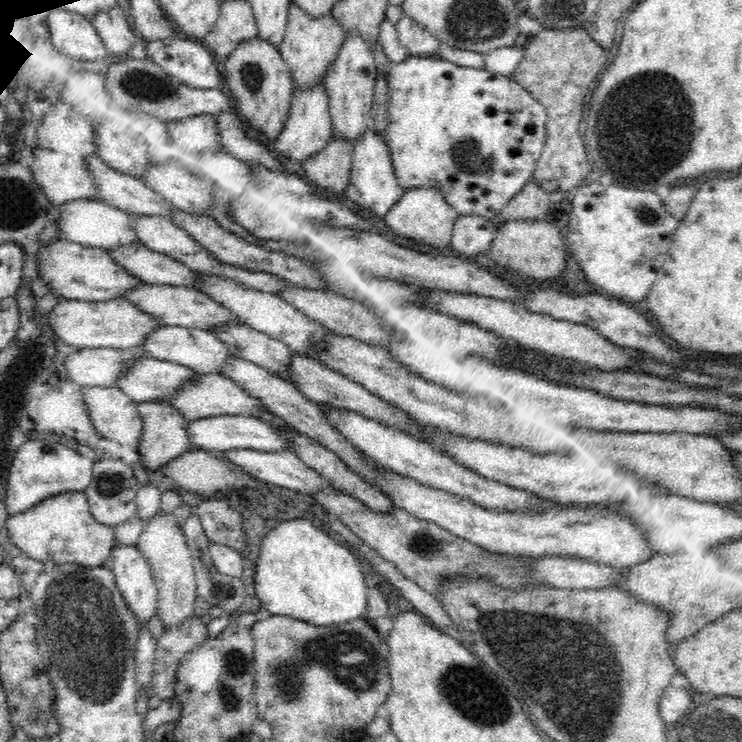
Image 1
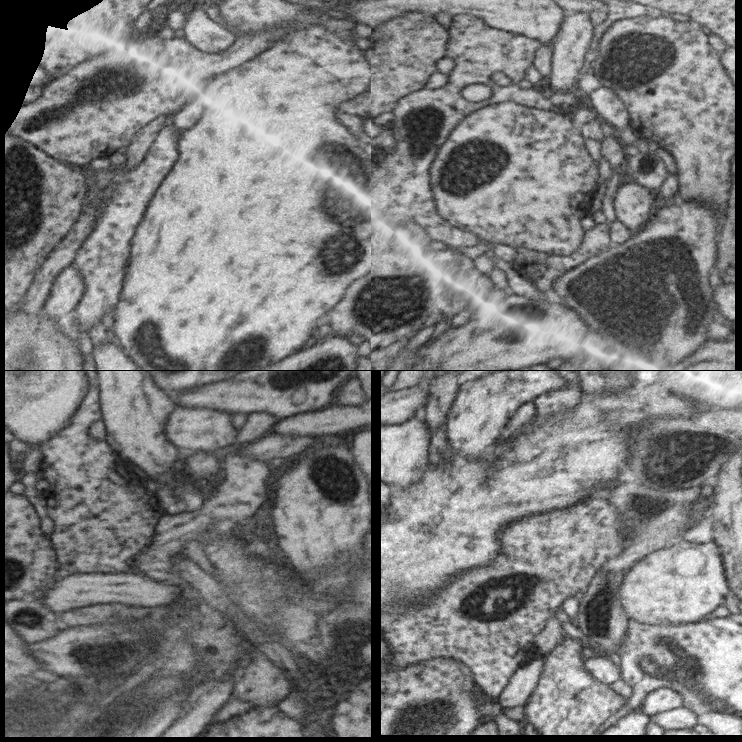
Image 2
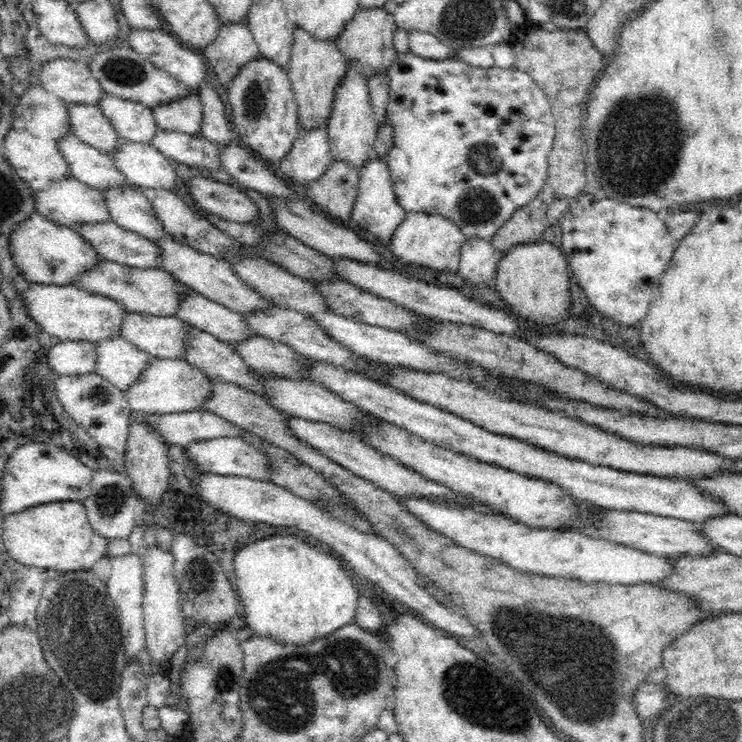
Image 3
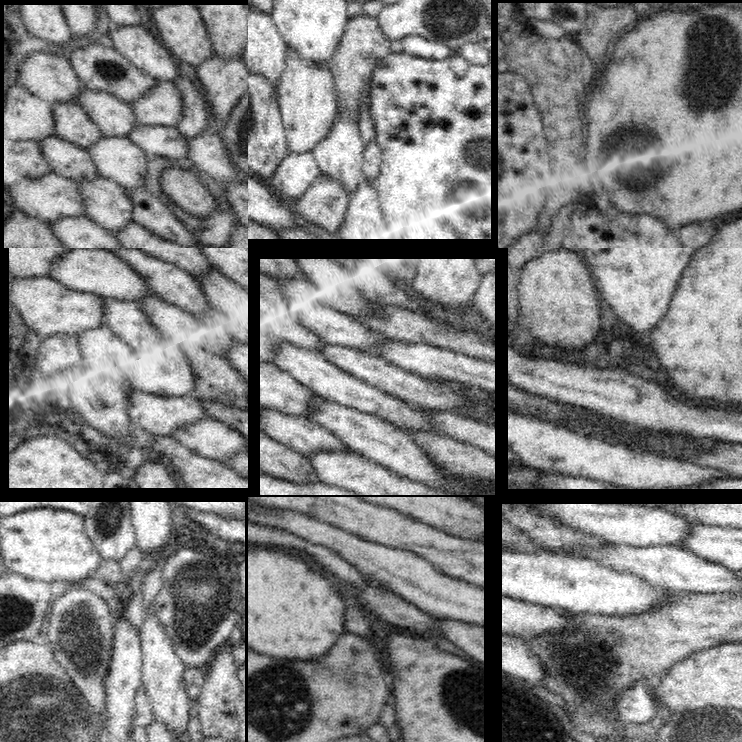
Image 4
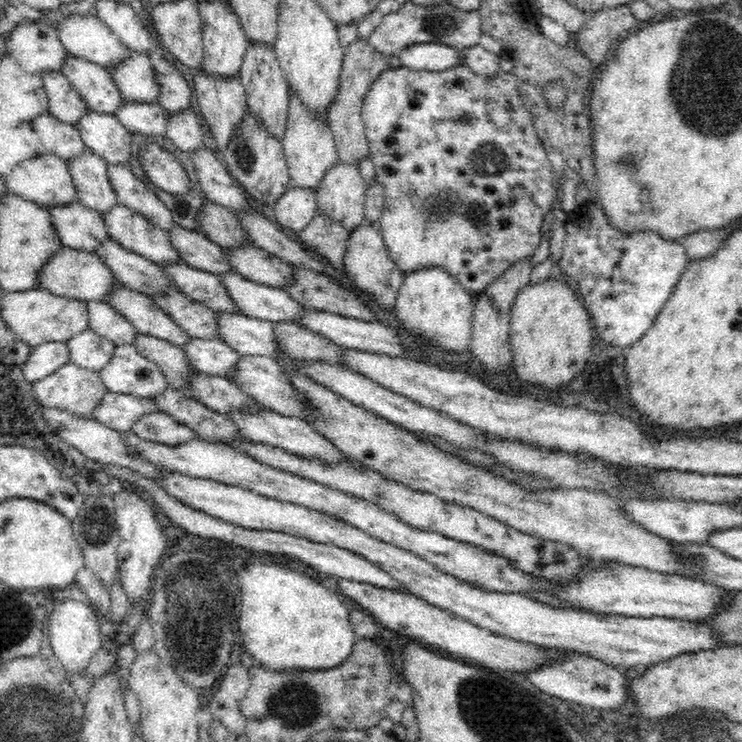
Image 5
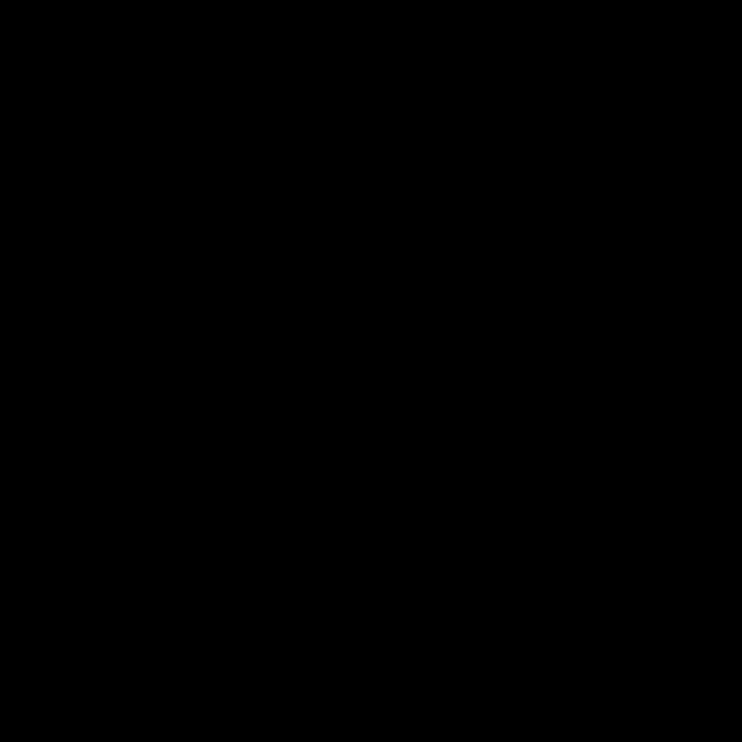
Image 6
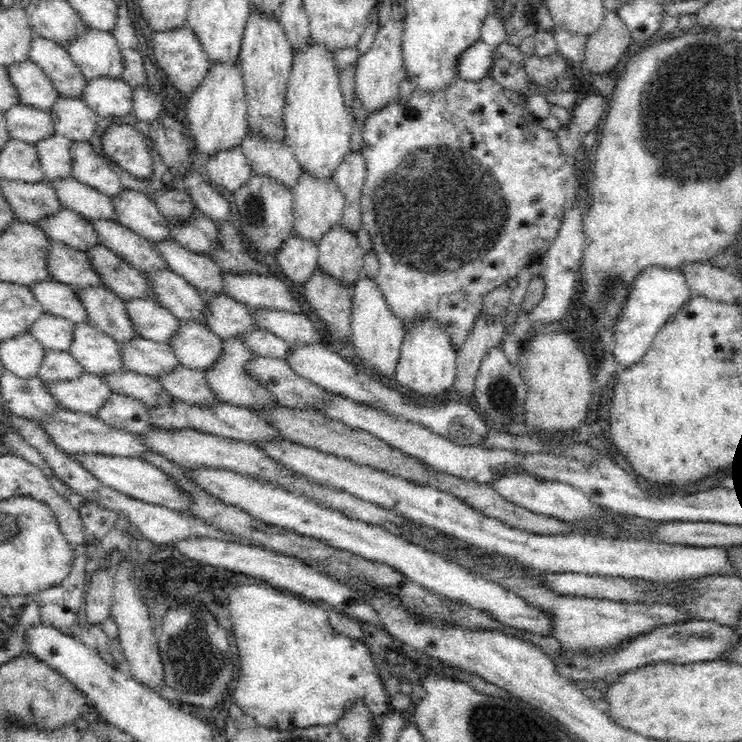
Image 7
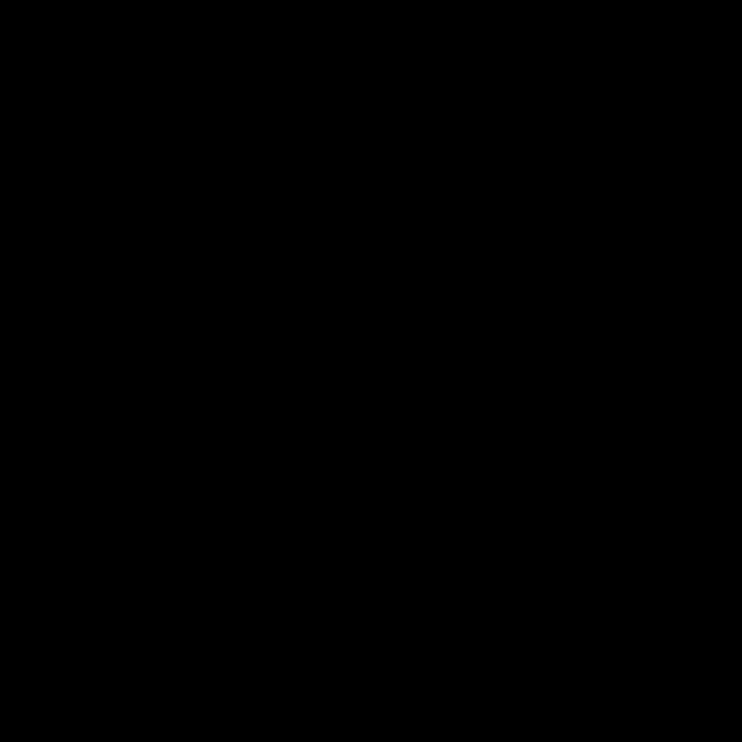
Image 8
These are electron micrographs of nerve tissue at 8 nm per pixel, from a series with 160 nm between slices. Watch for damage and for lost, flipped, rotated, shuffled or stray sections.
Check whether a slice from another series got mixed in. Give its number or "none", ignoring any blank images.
2

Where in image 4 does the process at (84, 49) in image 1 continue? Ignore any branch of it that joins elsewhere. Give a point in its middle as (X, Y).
(42, 16)

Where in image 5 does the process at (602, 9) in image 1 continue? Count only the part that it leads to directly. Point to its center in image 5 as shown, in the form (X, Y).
(601, 30)

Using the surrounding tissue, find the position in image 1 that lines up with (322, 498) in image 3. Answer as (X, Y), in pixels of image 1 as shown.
(332, 505)

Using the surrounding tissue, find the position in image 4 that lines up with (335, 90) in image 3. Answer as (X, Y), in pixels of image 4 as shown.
(325, 83)

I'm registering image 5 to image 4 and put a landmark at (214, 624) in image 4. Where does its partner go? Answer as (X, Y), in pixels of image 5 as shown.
(217, 619)

